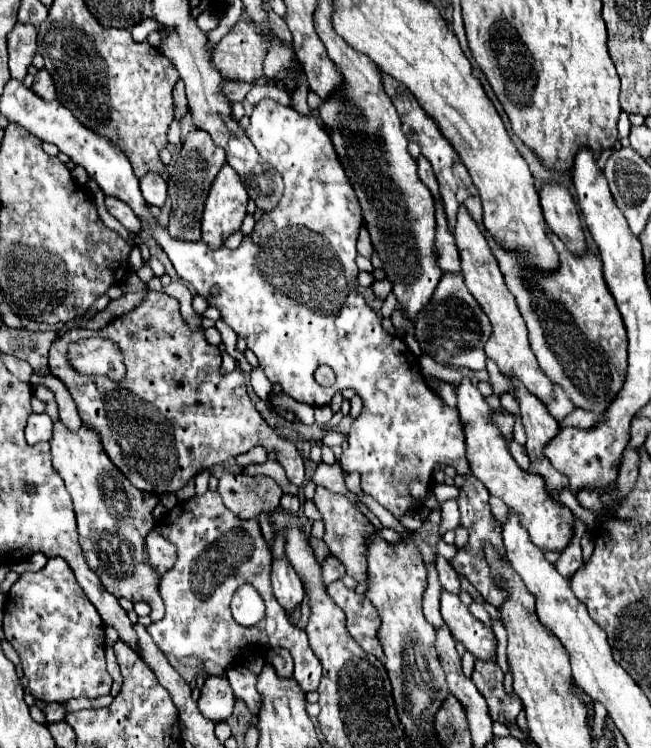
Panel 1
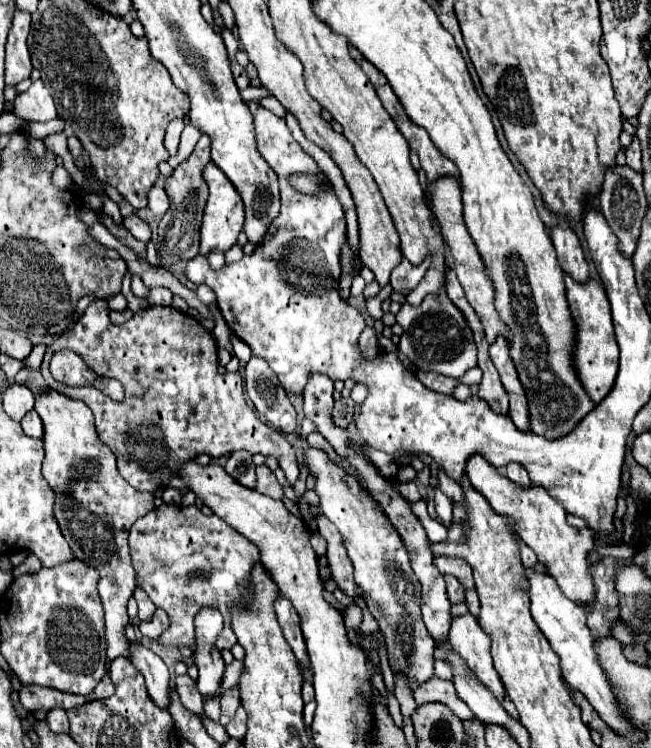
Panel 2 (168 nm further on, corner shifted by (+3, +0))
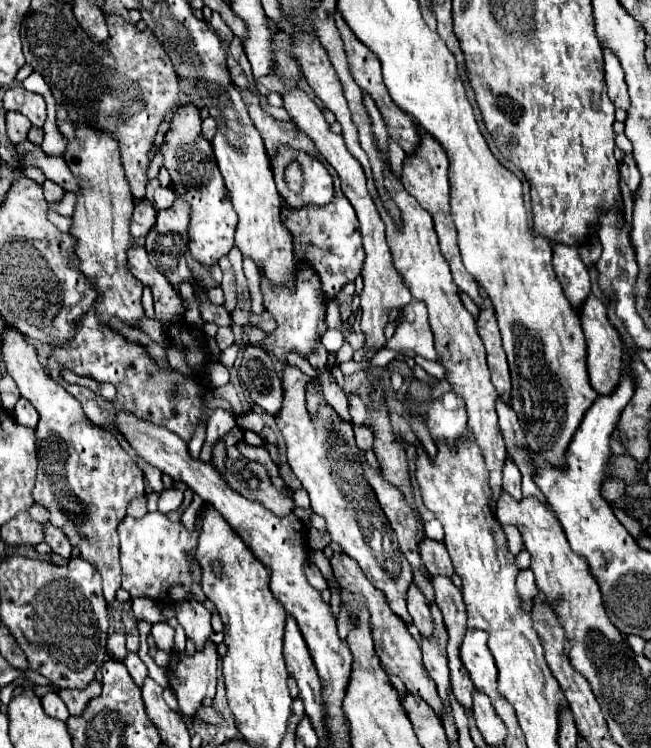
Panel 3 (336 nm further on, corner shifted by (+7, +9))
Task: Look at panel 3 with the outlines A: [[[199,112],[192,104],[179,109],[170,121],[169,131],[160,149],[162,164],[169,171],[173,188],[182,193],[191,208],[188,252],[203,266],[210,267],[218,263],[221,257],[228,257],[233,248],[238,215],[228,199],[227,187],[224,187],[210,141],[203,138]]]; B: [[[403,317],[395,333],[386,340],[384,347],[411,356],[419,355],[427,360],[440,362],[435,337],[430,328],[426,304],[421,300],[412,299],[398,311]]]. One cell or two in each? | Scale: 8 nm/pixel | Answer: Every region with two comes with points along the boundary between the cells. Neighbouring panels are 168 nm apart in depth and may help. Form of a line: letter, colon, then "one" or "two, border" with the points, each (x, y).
A: one
B: one

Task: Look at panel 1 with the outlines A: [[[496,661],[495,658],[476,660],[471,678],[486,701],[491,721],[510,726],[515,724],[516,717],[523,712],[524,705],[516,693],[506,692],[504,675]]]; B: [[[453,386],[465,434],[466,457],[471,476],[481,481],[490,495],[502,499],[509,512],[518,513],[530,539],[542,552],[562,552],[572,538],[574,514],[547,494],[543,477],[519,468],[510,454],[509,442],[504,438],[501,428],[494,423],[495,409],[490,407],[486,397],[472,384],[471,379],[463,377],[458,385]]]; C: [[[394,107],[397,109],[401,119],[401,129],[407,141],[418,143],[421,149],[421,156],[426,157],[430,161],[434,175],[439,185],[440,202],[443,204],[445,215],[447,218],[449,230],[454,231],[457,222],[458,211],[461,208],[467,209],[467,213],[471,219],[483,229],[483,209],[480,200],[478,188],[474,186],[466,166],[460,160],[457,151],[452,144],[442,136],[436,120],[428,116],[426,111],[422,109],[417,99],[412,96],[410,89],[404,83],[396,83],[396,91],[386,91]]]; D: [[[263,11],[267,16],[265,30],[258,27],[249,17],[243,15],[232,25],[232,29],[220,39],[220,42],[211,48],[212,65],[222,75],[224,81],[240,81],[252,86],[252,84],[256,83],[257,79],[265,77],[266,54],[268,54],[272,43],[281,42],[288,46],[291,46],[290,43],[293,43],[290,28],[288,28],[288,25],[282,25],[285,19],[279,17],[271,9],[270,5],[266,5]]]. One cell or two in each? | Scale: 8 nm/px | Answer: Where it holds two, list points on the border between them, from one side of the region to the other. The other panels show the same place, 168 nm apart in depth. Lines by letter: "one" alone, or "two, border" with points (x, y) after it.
A: one
B: one
C: one
D: one

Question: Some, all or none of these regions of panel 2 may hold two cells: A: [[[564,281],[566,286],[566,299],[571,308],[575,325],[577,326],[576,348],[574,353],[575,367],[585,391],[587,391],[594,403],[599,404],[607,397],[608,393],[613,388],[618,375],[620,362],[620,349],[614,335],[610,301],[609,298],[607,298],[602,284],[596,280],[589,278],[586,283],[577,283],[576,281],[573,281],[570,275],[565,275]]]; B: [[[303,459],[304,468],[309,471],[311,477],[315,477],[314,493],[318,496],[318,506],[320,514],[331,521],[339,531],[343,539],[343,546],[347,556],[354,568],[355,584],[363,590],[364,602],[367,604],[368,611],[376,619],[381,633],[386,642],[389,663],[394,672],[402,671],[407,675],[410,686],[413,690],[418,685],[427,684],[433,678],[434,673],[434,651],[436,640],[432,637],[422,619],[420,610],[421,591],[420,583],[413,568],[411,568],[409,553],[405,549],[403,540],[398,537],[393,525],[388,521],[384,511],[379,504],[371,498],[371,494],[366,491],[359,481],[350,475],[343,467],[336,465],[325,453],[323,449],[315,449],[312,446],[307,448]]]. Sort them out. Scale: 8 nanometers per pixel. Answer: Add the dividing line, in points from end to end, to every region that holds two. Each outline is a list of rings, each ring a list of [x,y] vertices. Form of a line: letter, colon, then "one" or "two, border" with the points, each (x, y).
A: one
B: one

